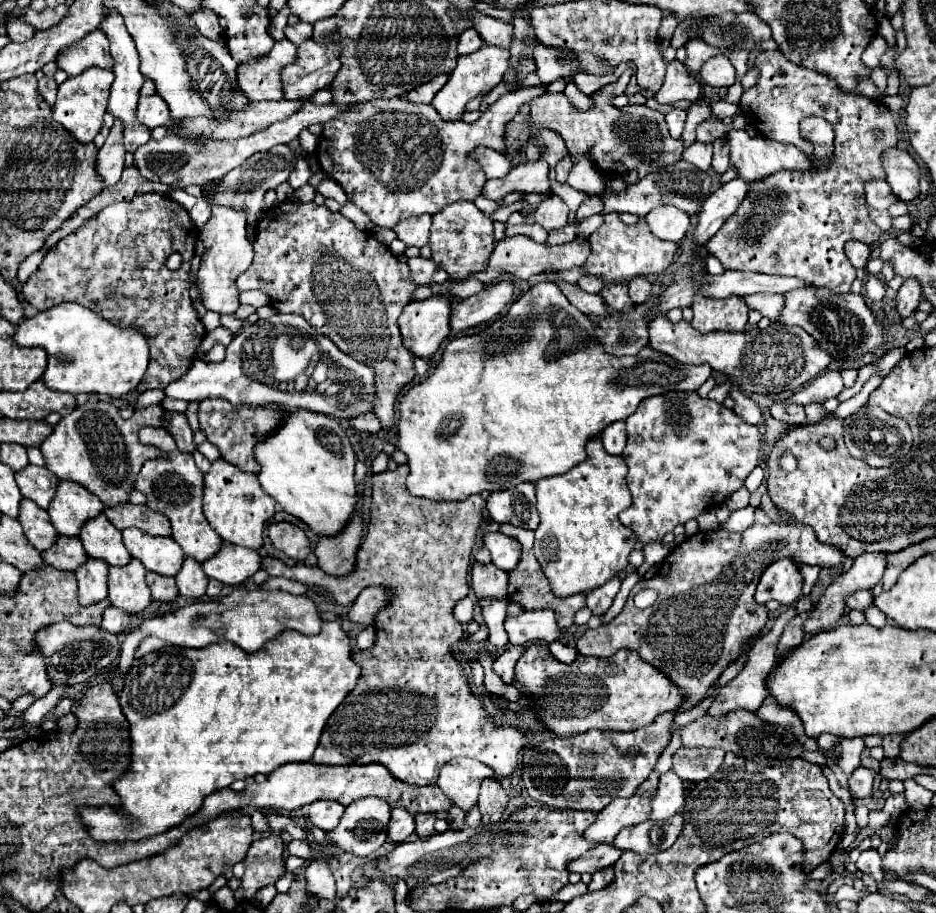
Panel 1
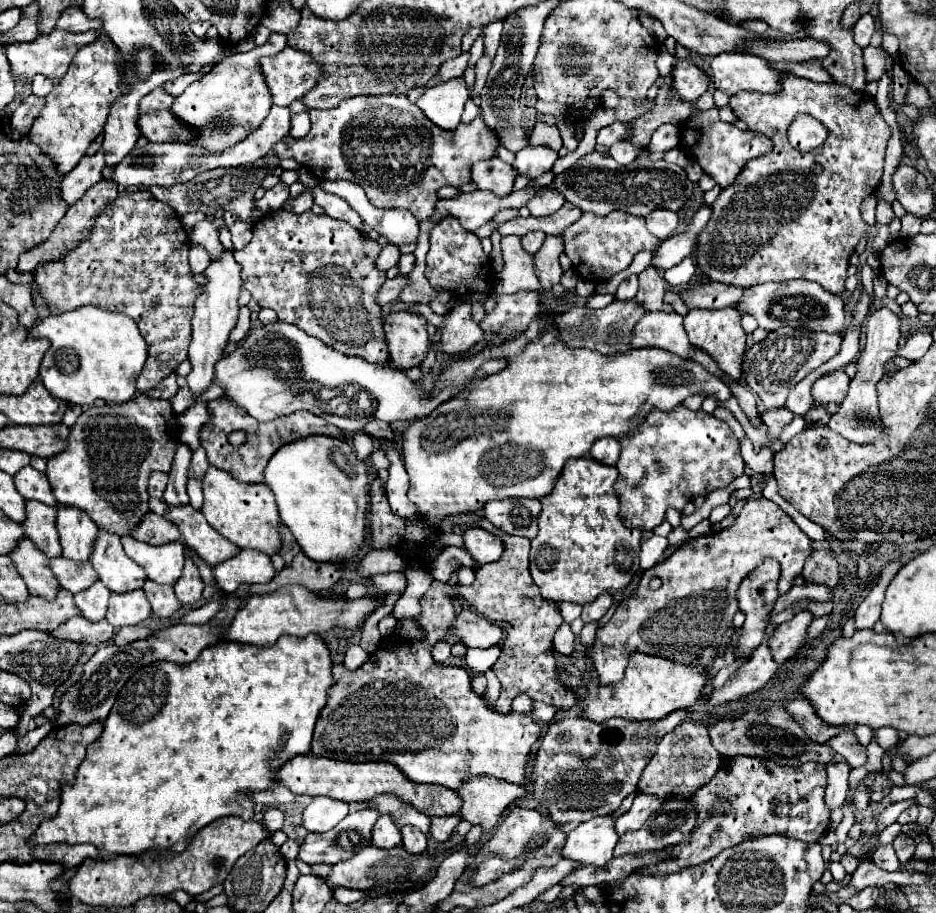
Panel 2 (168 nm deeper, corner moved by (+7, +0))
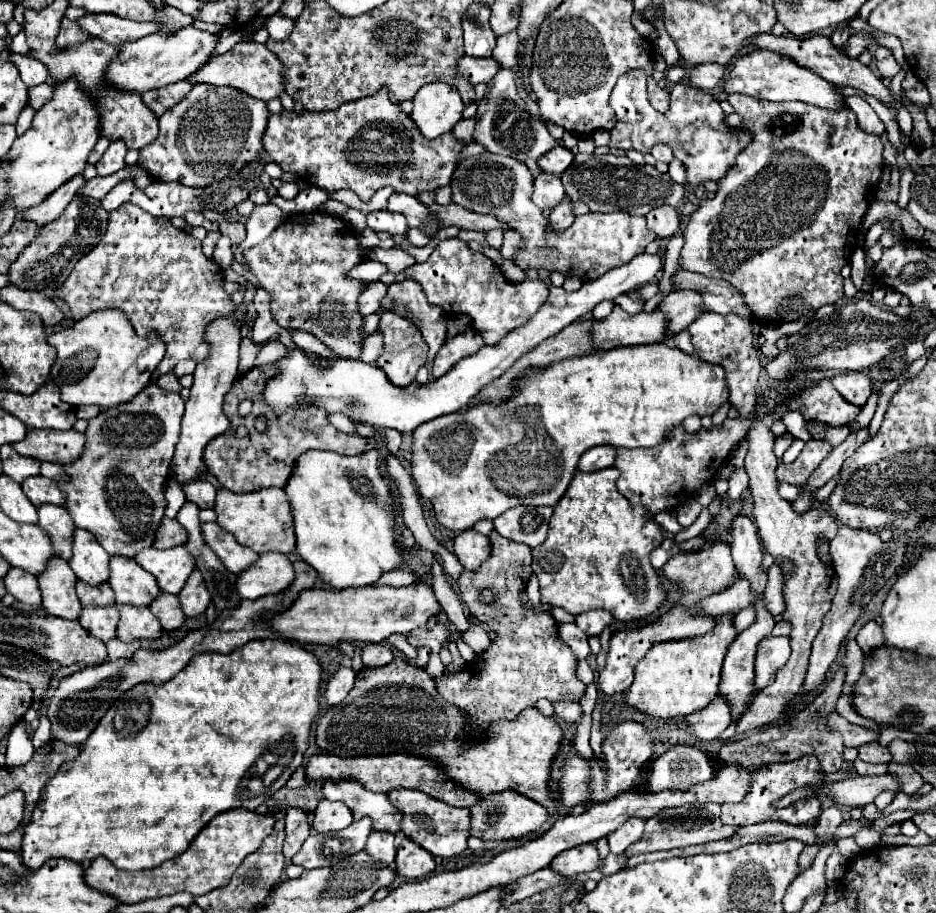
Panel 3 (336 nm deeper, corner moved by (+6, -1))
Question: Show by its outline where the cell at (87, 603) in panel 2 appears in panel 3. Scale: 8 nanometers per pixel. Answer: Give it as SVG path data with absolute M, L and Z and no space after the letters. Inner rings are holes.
M115 603L113 605L103 605L103 607L85 605L81 609L79 623L81 623L83 629L87 629L97 639L109 641L111 637L115 637L117 619L119 619L119 607Z

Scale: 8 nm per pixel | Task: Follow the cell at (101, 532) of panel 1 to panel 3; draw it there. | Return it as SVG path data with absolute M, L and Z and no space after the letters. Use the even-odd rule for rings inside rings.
M129 557L109 559L109 581L119 605L149 605L159 595L159 585L151 573Z

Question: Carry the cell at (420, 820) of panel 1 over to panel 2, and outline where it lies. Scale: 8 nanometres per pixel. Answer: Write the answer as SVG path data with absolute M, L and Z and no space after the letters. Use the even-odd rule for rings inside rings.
M408 826L408 828L402 828L400 832L402 832L402 848L406 852L416 854L416 856L426 852L426 836L418 828Z

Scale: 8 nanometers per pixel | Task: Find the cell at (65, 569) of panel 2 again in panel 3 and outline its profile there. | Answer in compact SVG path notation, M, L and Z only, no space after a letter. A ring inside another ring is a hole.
M81 581L75 583L75 591L77 591L77 597L81 599L83 605L107 605L107 603L115 603L115 597L113 597L113 591L111 587L105 583L105 585L85 585Z

